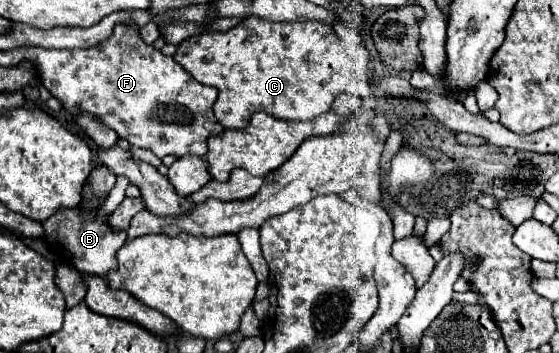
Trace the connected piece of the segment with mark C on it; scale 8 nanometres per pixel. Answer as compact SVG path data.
M244 18L226 32L196 34L180 42L174 54L198 82L216 86L218 98L214 114L224 128L244 128L254 112L274 114L280 120L312 120L330 110L332 100L346 90L348 84L348 60L342 52L342 42L330 24L318 20L306 22L268 22L262 18Z

